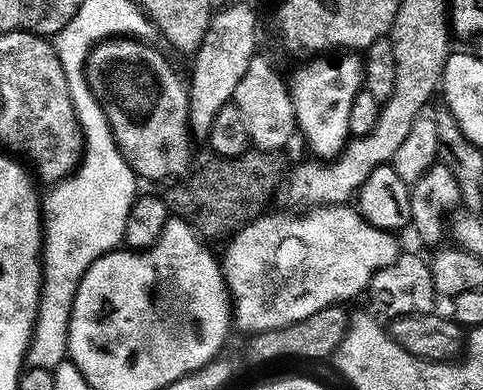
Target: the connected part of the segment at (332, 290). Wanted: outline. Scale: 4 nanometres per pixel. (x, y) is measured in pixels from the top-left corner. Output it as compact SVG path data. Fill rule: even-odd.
M323 206L315 208L309 212L299 213L290 218L266 218L259 217L257 220L251 221L243 230L239 230L233 238L229 239L226 255L221 255L220 265L222 267L222 277L226 279L226 288L232 303L232 322L238 330L245 336L253 336L263 334L264 332L272 332L280 328L288 328L292 324L296 324L300 320L308 320L308 316L316 316L316 312L324 312L333 306L342 306L350 302L353 298L358 298L361 294L365 295L370 288L370 281L376 276L376 272L380 272L384 268L388 268L393 262L398 261L400 251L398 251L398 242L393 233L385 230L377 230L374 226L366 223L365 218L357 209L345 206Z

